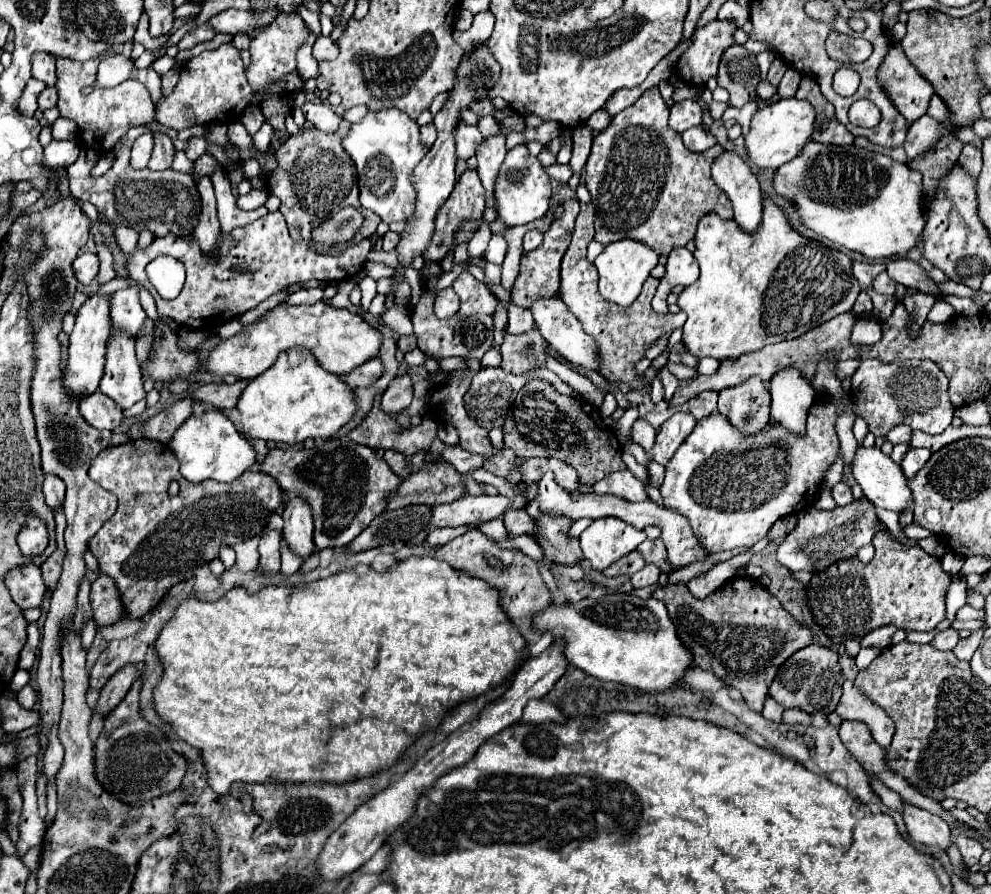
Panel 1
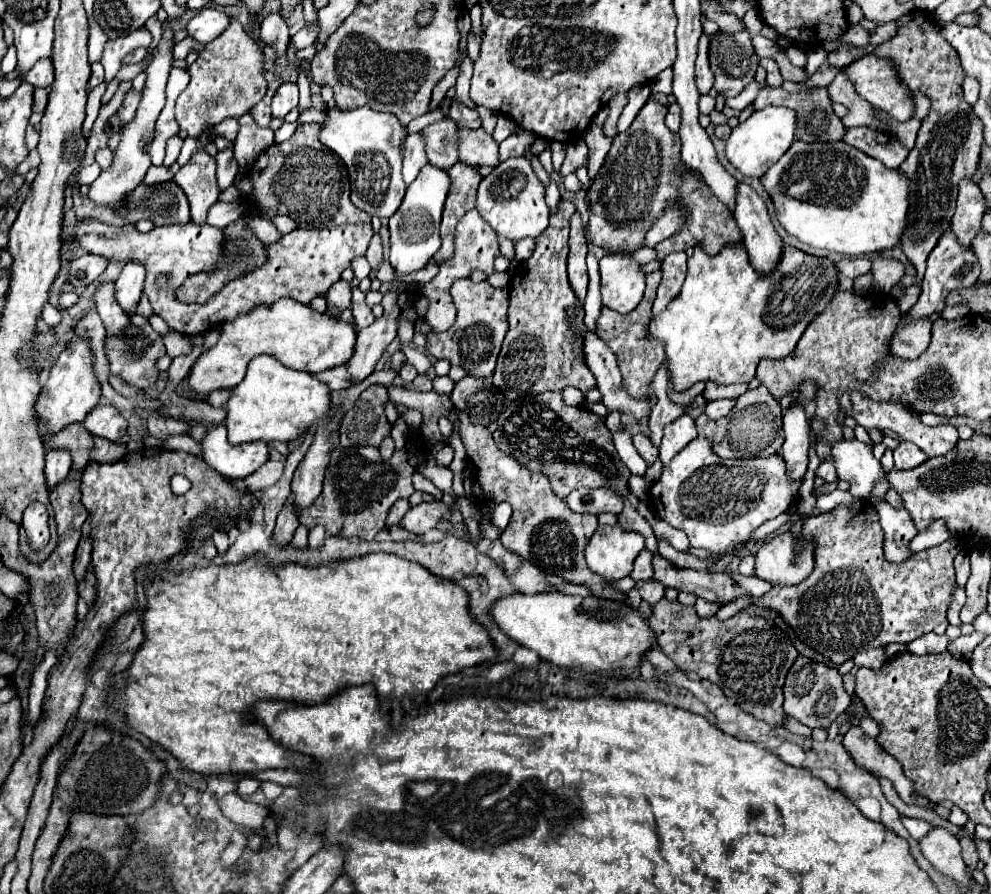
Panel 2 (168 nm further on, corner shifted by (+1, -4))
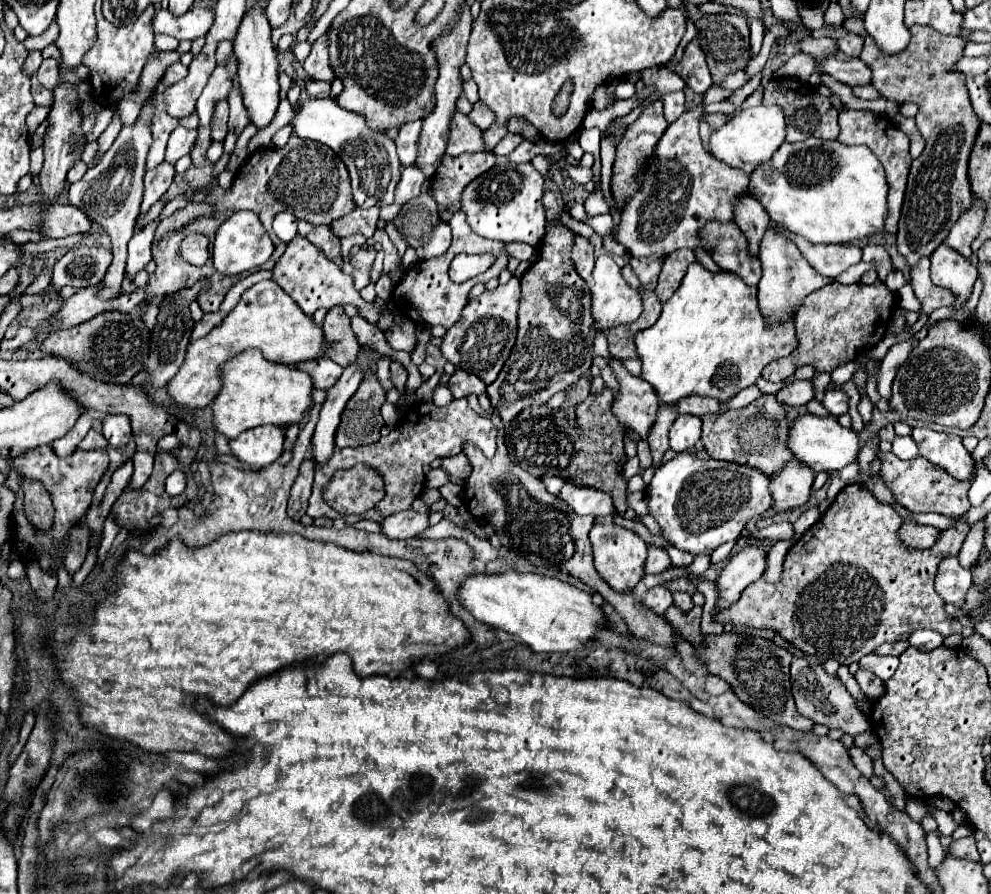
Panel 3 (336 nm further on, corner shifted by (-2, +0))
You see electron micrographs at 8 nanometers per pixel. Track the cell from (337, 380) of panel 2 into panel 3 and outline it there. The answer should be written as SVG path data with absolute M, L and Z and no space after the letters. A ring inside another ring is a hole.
M319 357L315 361L297 363L295 367L309 373L311 379L313 379L313 385L317 389L325 389L325 391L331 389L337 383L337 379L341 377L341 373L343 373L343 367L337 365L335 361L331 361L329 357Z

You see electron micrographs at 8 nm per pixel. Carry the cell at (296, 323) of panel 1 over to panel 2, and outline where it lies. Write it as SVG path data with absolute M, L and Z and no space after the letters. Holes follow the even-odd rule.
M282 297L272 305L254 307L248 315L238 315L234 321L224 323L218 343L214 347L210 347L208 351L204 351L192 365L192 369L188 373L188 385L200 397L208 397L216 389L234 389L244 379L248 361L260 353L274 355L282 365L286 365L290 369L298 369L298 371L306 371L306 373L320 373L330 367L348 363L348 359L354 353L354 343L356 343L356 331L352 329L352 325L348 325L340 319L328 317L326 313L316 313L308 305L302 305L290 297Z

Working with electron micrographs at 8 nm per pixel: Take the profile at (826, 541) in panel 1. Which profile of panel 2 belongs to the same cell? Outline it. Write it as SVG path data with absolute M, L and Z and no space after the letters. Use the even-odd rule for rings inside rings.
M782 533L764 541L756 551L754 577L770 581L772 585L796 585L804 581L814 567L812 547L806 545L800 555L794 553L796 537Z

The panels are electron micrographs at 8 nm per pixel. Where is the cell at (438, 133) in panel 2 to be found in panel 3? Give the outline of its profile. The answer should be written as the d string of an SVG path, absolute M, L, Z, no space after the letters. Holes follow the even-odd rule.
M417 119L417 121L405 123L405 125L399 129L399 135L397 135L395 143L397 143L397 155L399 155L401 165L411 165L411 163L415 163L417 153L419 153L421 127L423 127L423 121Z

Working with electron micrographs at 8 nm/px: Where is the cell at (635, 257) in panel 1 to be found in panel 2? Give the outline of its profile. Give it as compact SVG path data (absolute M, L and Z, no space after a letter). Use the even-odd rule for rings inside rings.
M620 253L604 255L598 265L602 277L602 305L620 315L634 311L644 295L646 275L640 271L640 265Z

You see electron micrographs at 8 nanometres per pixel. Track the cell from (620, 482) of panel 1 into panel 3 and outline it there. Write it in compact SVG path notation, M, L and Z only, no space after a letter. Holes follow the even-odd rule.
M565 483L559 497L567 501L567 505L577 515L593 515L593 517L605 517L613 515L613 499L609 493L593 489L593 487L575 487Z

